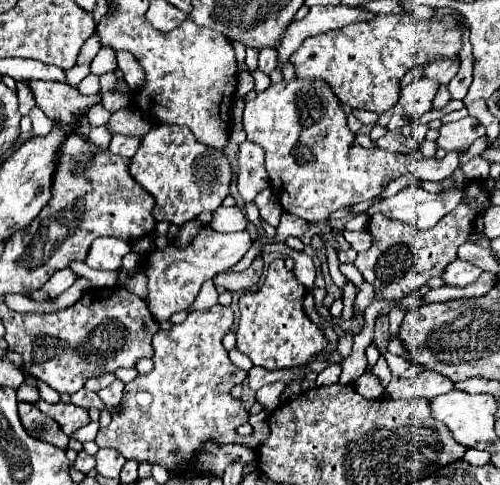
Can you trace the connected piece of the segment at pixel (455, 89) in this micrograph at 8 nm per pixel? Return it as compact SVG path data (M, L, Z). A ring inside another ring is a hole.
M462 22L463 26L463 48L461 49L460 55L460 69L457 75L449 82L448 91L452 99L462 100L467 94L467 91L473 80L473 54L472 46L469 42L470 31L466 28L466 24Z

